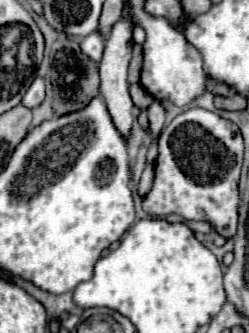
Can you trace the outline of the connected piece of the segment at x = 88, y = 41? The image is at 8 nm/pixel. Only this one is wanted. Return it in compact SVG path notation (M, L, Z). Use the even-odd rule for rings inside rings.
M100 30L84 36L80 40L80 48L84 50L84 54L88 54L92 60L100 60L102 58L102 52L104 52L104 34Z

